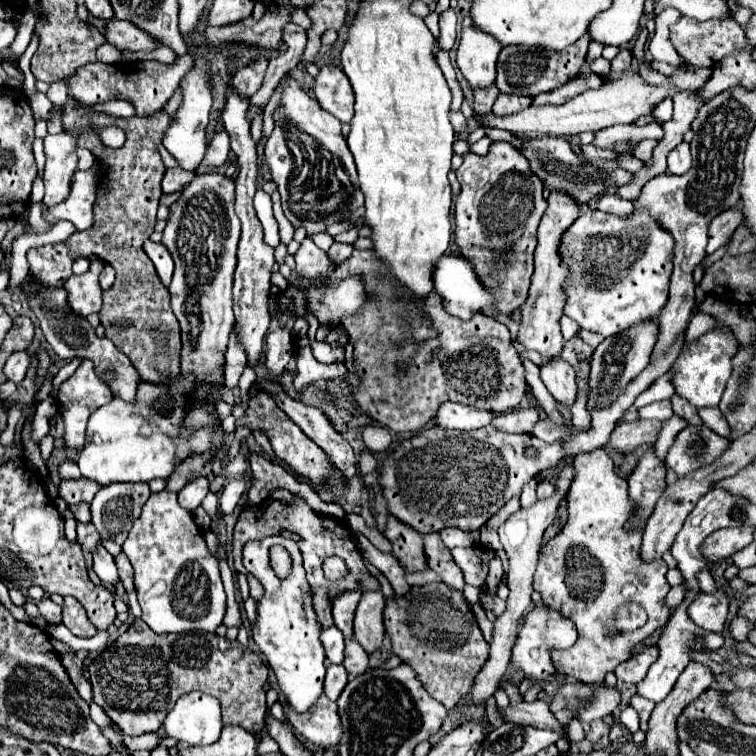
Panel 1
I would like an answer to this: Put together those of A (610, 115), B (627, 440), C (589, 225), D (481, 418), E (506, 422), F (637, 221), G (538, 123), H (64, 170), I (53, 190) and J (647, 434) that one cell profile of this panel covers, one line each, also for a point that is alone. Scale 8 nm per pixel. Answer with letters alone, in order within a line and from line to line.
A G
B J
C F
D
E
H I

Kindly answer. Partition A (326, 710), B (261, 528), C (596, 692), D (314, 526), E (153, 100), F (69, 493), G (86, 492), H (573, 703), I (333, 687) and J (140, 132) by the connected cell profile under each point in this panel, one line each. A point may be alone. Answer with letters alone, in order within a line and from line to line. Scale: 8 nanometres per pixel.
A
B D
C H
E
F G
I
J

